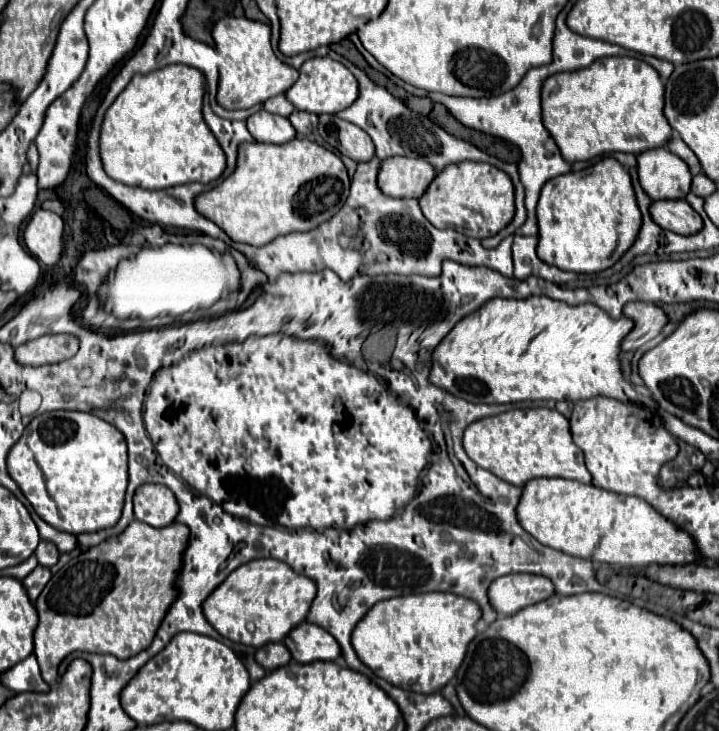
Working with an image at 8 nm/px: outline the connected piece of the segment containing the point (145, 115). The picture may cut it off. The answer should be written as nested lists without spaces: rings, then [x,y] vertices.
[[[174,64],[152,74],[136,74],[102,122],[100,154],[106,174],[146,190],[218,180],[226,170],[226,154],[204,122],[202,102],[204,74],[196,68]]]

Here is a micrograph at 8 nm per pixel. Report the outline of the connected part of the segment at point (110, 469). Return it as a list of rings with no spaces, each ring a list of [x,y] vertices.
[[[46,412],[32,418],[8,454],[8,474],[16,480],[36,514],[60,530],[82,534],[112,528],[122,514],[128,486],[128,446],[112,424],[86,412]]]

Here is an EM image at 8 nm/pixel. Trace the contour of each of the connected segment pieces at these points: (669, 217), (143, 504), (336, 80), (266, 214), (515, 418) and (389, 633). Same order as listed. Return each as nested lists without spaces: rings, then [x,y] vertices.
[[[686,200],[652,202],[650,214],[660,228],[682,236],[692,236],[702,228],[700,214],[696,214],[696,210],[692,210],[692,206],[688,206]]]
[[[144,484],[134,494],[134,514],[154,528],[170,526],[178,514],[178,502],[168,486]]]
[[[310,58],[302,64],[300,78],[286,92],[286,98],[298,110],[304,110],[304,112],[308,110],[308,112],[316,112],[316,114],[336,114],[336,112],[352,106],[352,102],[358,98],[358,82],[344,64],[340,64],[332,58]]]
[[[294,138],[288,144],[242,144],[238,150],[238,166],[232,176],[228,176],[216,188],[202,192],[196,198],[196,210],[216,222],[232,240],[264,246],[278,236],[290,232],[308,232],[322,222],[330,220],[346,202],[350,194],[350,180],[344,162],[332,150],[308,140],[308,138]]]
[[[550,408],[508,410],[498,416],[472,422],[464,432],[466,454],[484,470],[514,486],[526,486],[534,478],[566,478],[582,484],[592,482],[584,464],[584,452],[574,444],[570,422]]]
[[[452,592],[410,594],[378,602],[352,632],[352,646],[358,658],[386,682],[420,694],[442,690],[464,662],[468,644],[476,636],[480,606],[470,598]]]

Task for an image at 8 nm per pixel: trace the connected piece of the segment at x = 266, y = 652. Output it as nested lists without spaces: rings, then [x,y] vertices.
[[[280,642],[276,644],[268,644],[268,646],[262,646],[256,650],[256,662],[266,670],[266,672],[272,672],[272,670],[278,670],[282,666],[286,666],[288,662],[292,660],[288,648]]]

